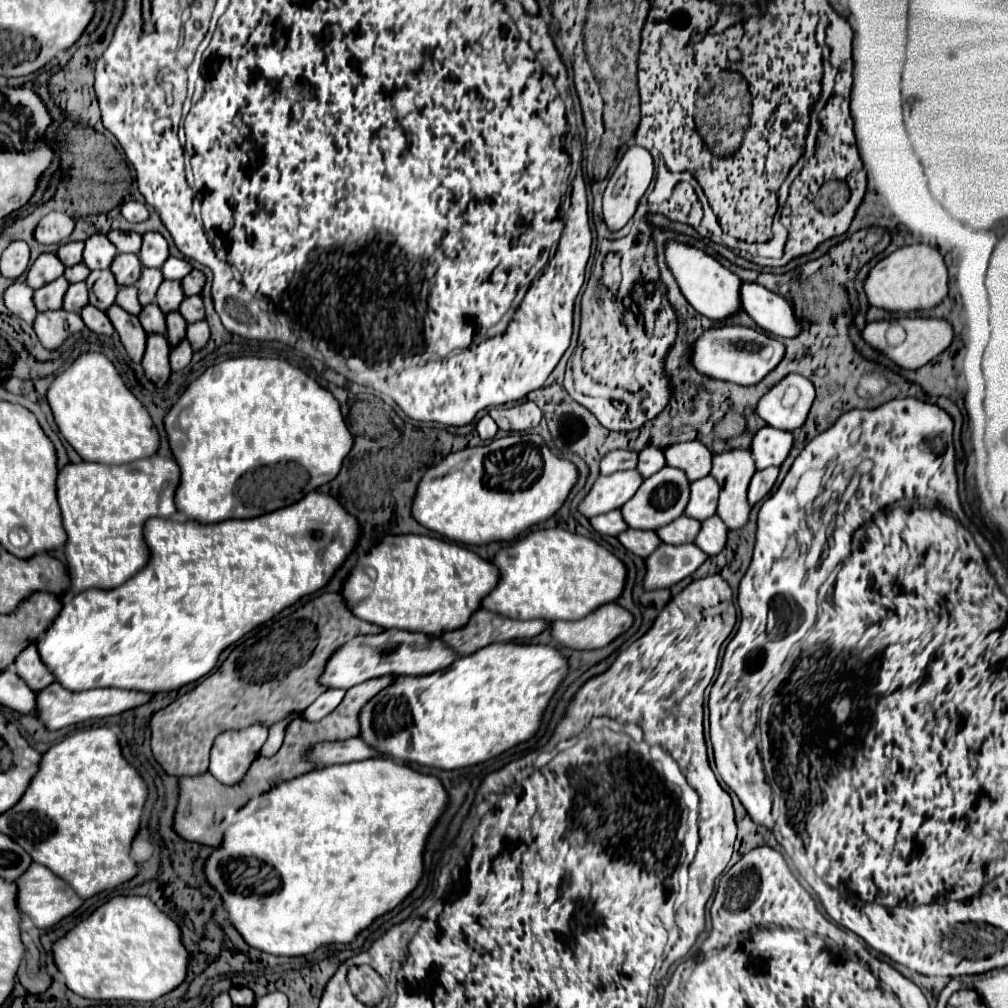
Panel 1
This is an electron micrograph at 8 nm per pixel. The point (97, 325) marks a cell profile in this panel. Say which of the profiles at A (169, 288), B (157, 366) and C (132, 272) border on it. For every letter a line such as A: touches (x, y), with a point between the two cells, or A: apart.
A: apart
B: apart
C: apart

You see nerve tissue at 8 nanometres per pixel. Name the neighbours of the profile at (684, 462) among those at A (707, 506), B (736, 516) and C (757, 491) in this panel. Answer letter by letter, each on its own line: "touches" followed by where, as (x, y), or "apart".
A: touches (701, 477)
B: touches (711, 465)
C: apart

